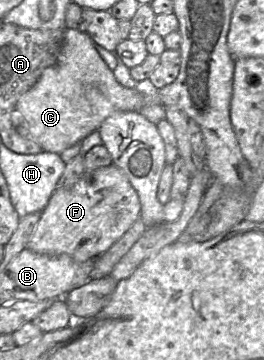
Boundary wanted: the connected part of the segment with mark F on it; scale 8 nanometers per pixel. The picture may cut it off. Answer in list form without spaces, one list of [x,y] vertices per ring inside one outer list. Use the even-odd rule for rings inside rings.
[[[111,164],[83,174],[70,187],[57,187],[41,212],[26,248],[46,255],[68,254],[78,262],[94,261],[140,219],[138,194],[125,173]]]

